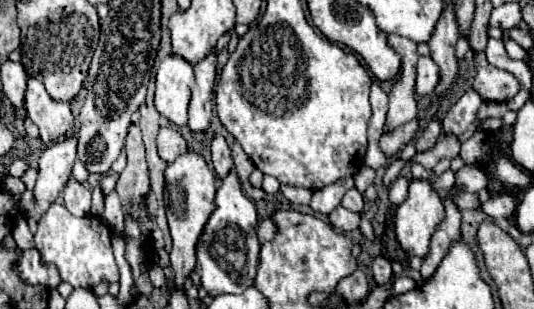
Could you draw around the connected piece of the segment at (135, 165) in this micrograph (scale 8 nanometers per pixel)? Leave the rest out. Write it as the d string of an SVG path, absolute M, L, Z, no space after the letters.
M132 124L128 128L126 136L126 154L128 164L124 172L118 178L116 190L122 200L122 206L132 198L146 196L150 192L150 180L148 180L148 168L146 168L146 154L144 154L144 142L142 142L142 130L138 124Z

